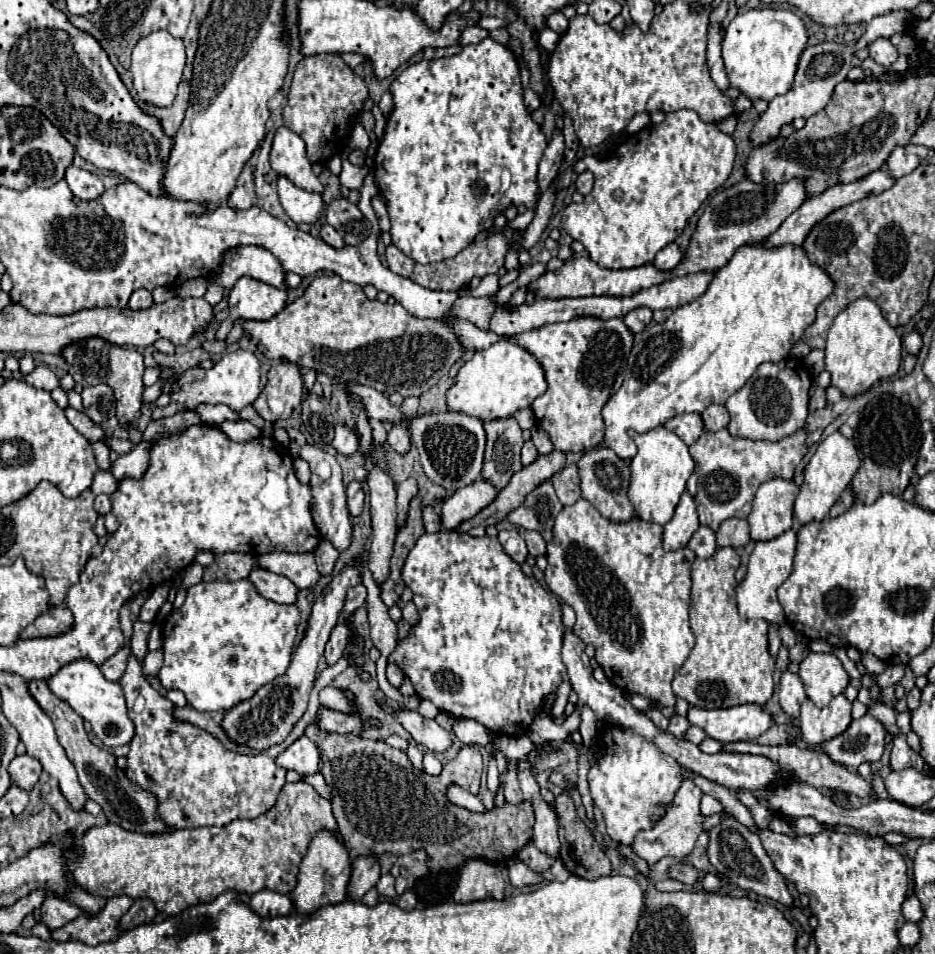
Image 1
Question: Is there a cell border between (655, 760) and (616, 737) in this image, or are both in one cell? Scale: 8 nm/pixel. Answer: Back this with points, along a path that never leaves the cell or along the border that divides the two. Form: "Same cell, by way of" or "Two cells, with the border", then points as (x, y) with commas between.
Same cell, by way of (653, 762), (626, 765), (623, 747)

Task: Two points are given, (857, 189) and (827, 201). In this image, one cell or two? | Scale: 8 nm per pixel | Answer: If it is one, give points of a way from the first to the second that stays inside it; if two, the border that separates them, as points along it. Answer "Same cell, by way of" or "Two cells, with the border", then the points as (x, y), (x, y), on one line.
Same cell, by way of (842, 198)

